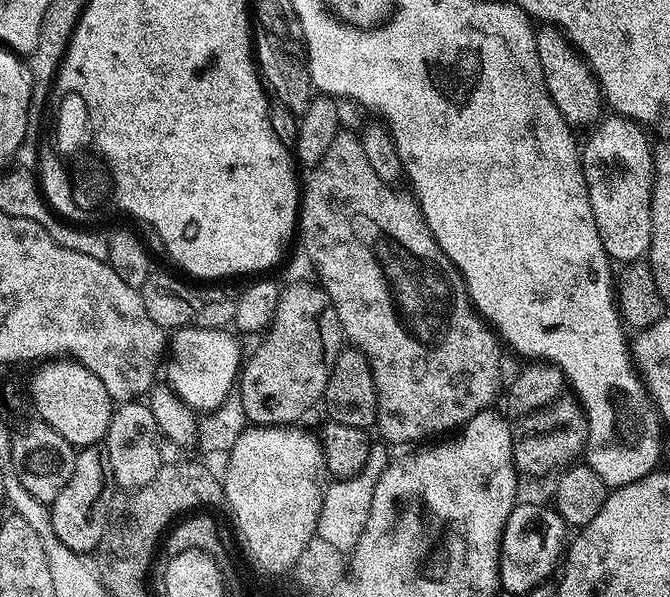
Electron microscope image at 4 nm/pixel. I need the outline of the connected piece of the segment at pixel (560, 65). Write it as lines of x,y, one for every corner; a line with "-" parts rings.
555,26
536,28
536,53
538,54
538,62
542,62
542,74
544,75
546,90
550,94
554,106
558,106
562,118
566,118
566,122
573,126
579,126
579,124
595,125
601,119
602,111
600,112
600,108
605,107
605,102
604,97
600,94
600,84
597,82
596,75
592,72
587,60
573,48
568,37

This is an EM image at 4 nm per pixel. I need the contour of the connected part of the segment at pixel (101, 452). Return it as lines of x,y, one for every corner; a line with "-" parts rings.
89,444
76,453
74,474
70,474
70,482
62,486
58,498
50,505
55,533
62,538
62,543
70,550
80,553
95,553
102,534
108,525
108,508
116,483
110,470
110,454
100,444

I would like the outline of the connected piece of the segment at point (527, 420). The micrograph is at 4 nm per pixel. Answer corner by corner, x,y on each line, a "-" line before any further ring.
561,394
553,404
547,404
523,417
519,424
518,430
512,434
512,460
516,464
517,473
523,475
524,472
528,476
544,476
552,471
555,473
575,461
588,444
587,412
579,400
570,394

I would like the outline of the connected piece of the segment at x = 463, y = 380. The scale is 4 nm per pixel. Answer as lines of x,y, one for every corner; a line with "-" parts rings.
341,130
338,135
330,142
330,148
326,150
326,154
314,165
311,169
312,172
308,176
308,181
303,181
302,195
300,197
300,210
298,213
298,236
304,239
304,248
308,251
308,256
312,259
312,264
316,267
315,279
318,281
321,288
324,289
324,293
330,298
330,302
334,302
334,310
338,314
338,322
340,323
340,331
343,339
348,340
353,349
359,352
367,360
369,370
373,376
373,386
376,388
377,396
377,411
375,412
375,427
380,428
380,432
389,440
392,444
412,444
415,440
424,440
427,436
440,436
443,432
451,433
453,430
459,429
461,426
468,423
470,418
474,418
474,414
491,409
492,404
497,403
498,397
502,392
502,384
500,388
500,348
502,349
501,341
498,339
497,333
493,331
487,320
476,311
476,307
472,304
472,299
468,296
468,291
464,285
464,276
454,266
454,262
450,262
450,258
446,258
446,254
442,250
442,246
438,246
438,242
434,238
434,234
428,229
428,224
424,221
424,215
420,213
420,206
416,203
416,197
412,195
411,191
401,190
399,193
388,192
388,189
381,189
379,181
374,177
374,170
367,164
366,156
363,153
362,146
360,145
360,137
355,131
348,132
348,130

